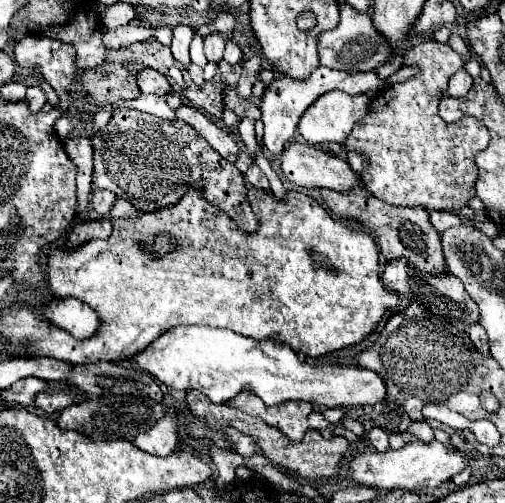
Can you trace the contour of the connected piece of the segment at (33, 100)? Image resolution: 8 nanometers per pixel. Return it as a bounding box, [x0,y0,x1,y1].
[26,86,44,112]

